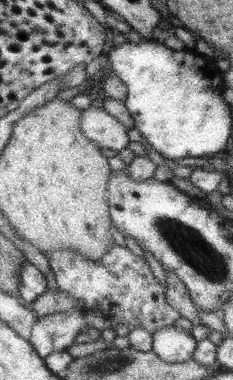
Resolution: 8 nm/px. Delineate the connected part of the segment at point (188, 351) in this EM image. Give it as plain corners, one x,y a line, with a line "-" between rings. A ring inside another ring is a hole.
174,326
153,333
153,349
162,360
170,364
183,363
193,358
198,339
190,332

